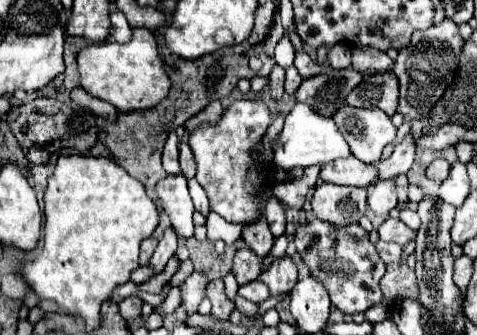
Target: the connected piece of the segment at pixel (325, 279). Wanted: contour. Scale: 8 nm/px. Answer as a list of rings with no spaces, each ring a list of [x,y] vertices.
[[[313,218],[311,222],[299,226],[295,244],[311,274],[319,278],[319,282],[323,282],[333,306],[337,306],[343,314],[353,316],[381,302],[379,280],[385,274],[385,264],[371,244],[369,234],[359,224],[349,224],[347,228],[333,230],[333,226],[329,226],[327,222]]]

